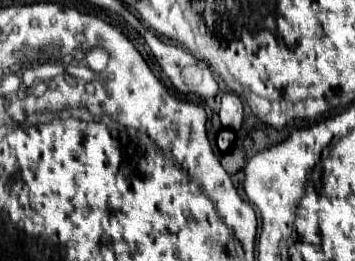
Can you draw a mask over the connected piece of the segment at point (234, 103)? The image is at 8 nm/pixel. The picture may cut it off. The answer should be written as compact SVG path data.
M223 94L221 108L219 108L219 120L223 128L239 130L243 124L243 104L237 94Z

